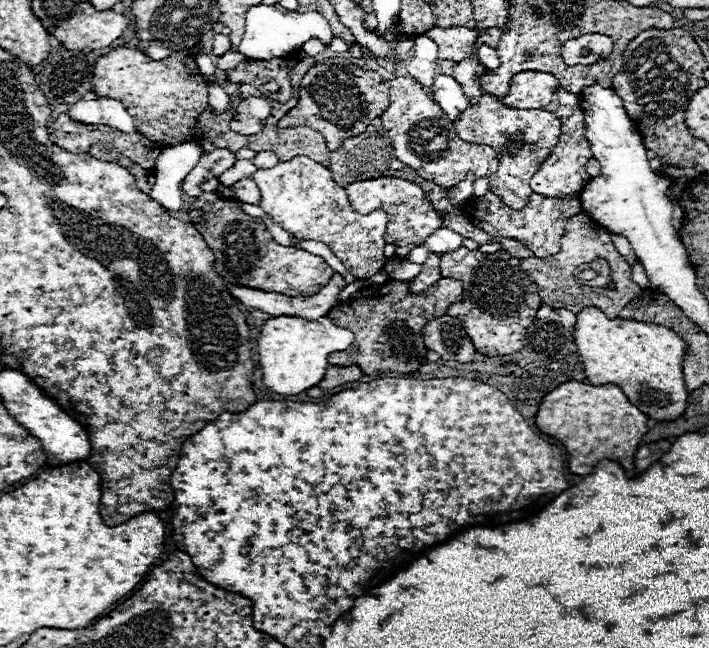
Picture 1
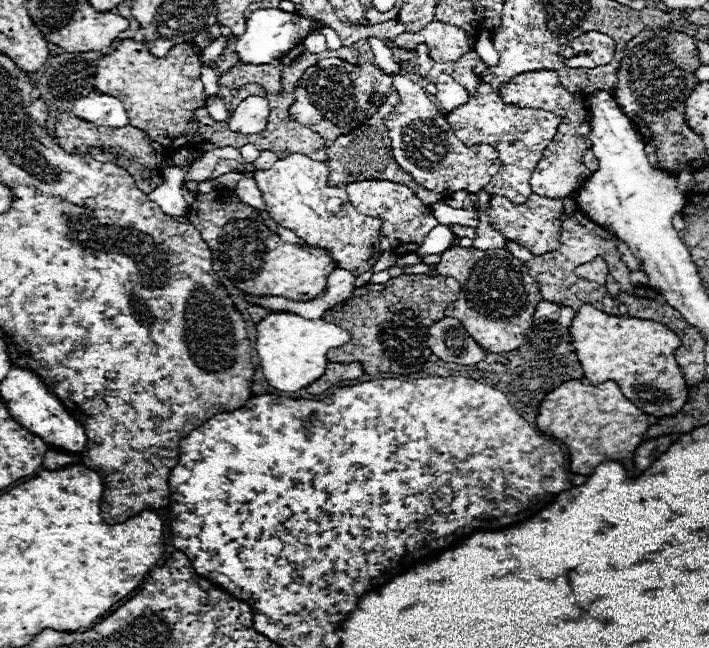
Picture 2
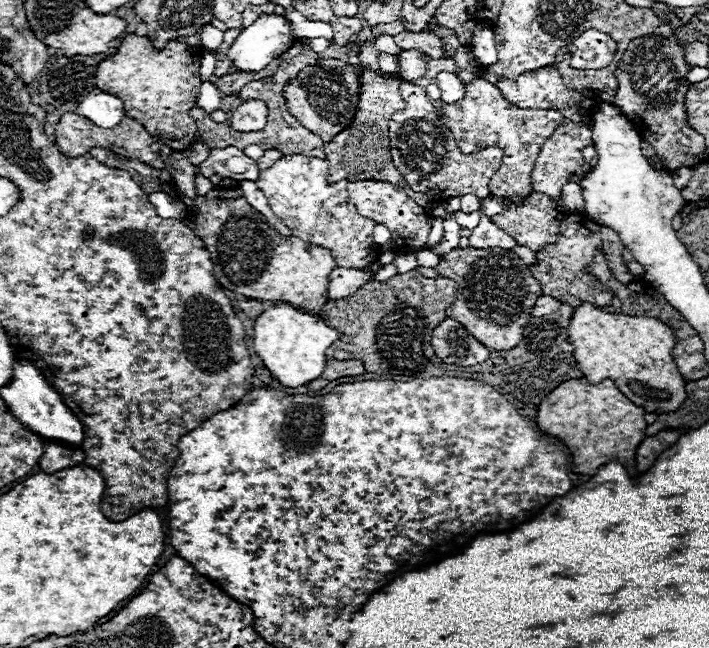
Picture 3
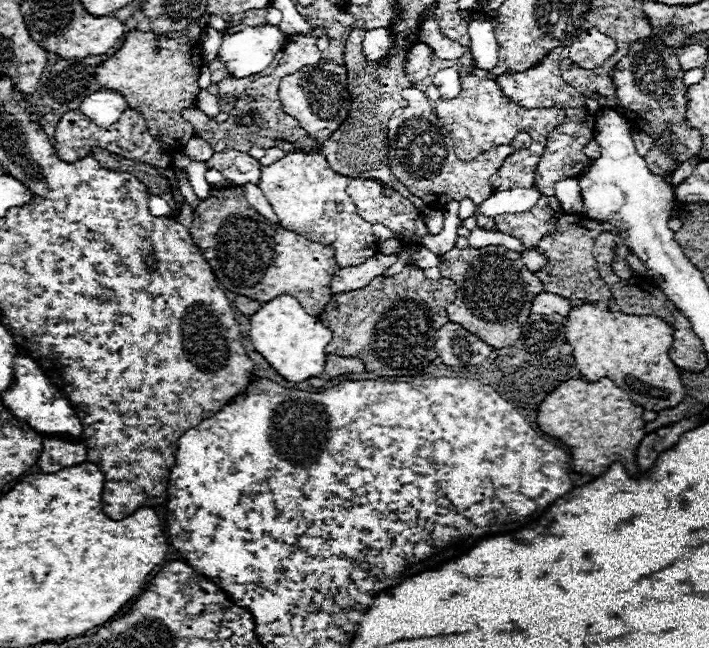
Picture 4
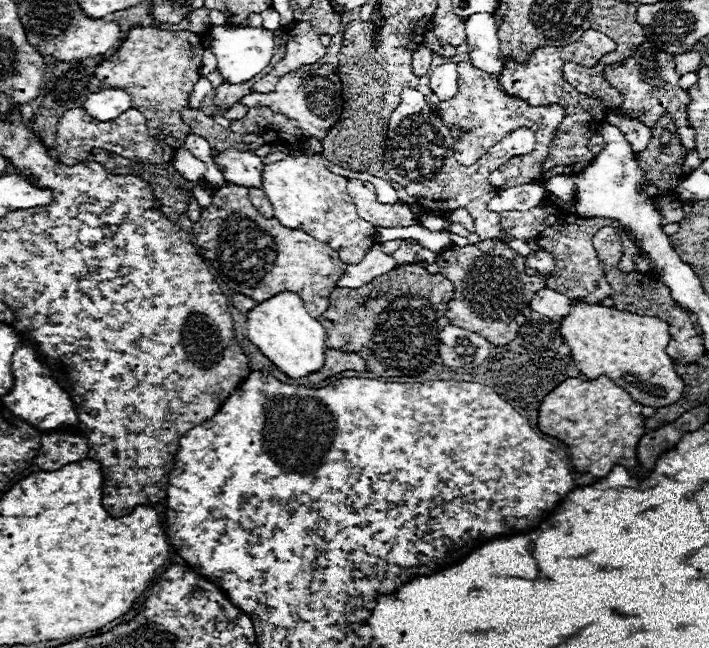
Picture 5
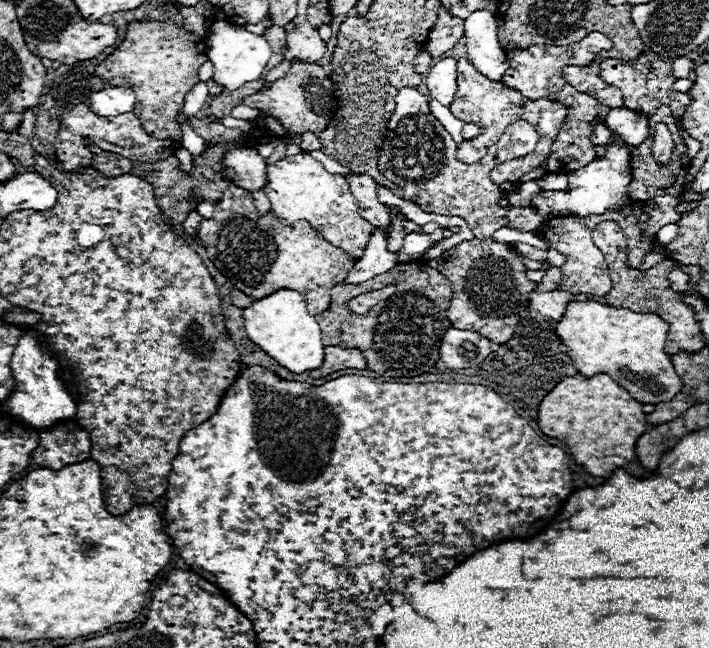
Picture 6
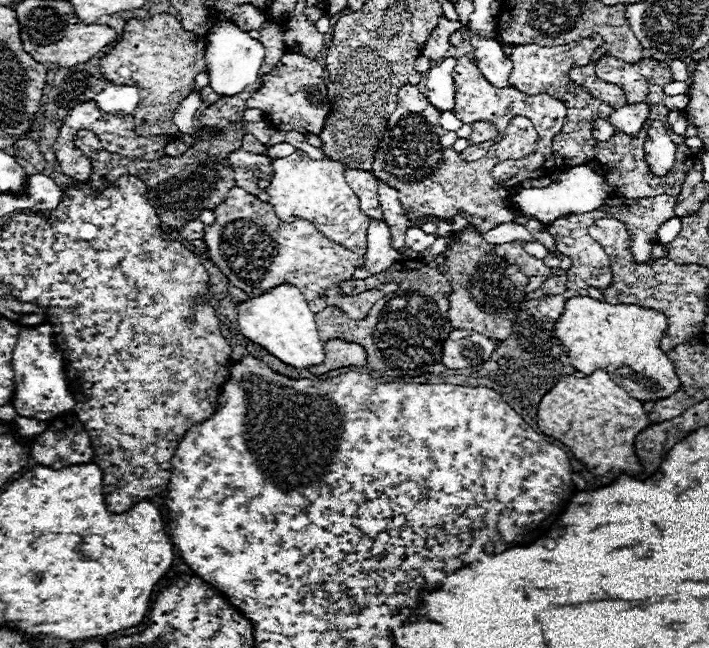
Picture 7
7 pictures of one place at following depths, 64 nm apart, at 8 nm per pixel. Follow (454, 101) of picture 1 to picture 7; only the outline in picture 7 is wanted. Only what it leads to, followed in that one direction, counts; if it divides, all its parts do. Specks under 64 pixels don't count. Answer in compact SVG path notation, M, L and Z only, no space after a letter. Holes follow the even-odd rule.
M444 58L434 64L426 74L426 98L438 110L452 110L456 84L452 78L452 68L456 66L456 58Z

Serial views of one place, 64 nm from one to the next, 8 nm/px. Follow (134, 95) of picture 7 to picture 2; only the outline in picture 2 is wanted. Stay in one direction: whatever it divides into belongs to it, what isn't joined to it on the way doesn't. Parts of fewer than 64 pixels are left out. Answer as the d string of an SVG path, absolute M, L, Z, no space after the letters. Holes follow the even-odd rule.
M90 92L90 96L76 100L72 114L76 118L82 118L100 126L108 126L108 128L124 128L126 124L130 124L122 102L114 96L100 94L100 92Z

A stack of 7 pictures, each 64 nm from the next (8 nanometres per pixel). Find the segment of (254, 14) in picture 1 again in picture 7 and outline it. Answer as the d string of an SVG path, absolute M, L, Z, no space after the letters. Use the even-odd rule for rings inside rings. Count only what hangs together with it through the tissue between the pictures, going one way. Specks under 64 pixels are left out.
M218 22L212 26L212 30L206 34L208 38L208 50L204 54L206 58L206 68L210 76L210 86L220 94L220 96L232 96L242 92L248 84L254 84L260 78L260 66L264 64L266 48L260 40L250 38L248 32L240 30L232 22Z

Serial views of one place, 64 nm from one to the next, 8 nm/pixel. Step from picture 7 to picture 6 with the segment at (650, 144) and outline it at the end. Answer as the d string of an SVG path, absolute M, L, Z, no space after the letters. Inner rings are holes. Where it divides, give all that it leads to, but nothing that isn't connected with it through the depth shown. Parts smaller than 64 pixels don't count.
M658 124L656 132L654 132L654 148L652 148L654 158L660 164L666 164L670 160L670 156L672 156L672 148L674 148L674 142L672 142L668 126L666 124Z

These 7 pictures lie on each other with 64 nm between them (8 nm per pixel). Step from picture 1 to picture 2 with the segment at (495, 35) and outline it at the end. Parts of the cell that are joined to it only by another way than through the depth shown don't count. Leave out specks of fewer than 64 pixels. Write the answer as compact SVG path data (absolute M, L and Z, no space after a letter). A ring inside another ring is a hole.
M432 22L416 34L400 34L394 44L400 48L416 48L420 42L430 46L430 56L434 62L456 62L462 54L474 50L476 36L468 36L456 26L442 22Z

